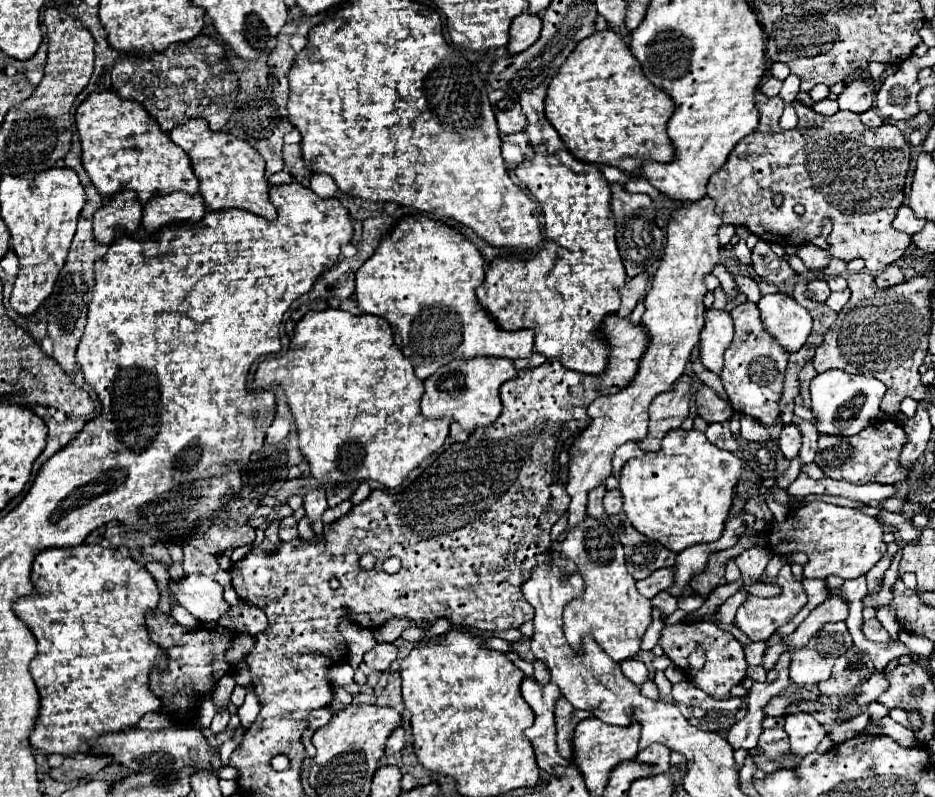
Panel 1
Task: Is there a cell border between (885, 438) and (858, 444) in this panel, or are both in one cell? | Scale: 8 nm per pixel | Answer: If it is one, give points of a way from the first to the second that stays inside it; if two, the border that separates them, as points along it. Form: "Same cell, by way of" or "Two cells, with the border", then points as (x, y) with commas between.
Same cell, by way of (872, 444)

